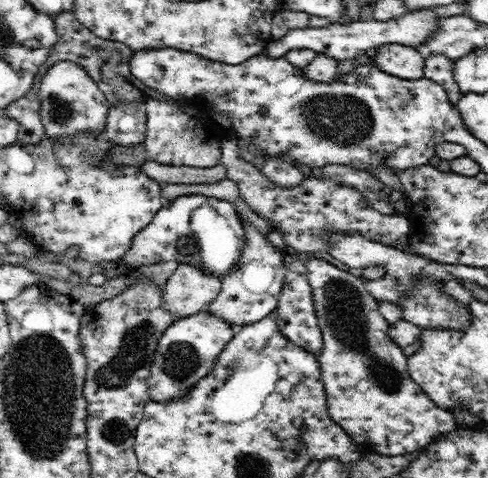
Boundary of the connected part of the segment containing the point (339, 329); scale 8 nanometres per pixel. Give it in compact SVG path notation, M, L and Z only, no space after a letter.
M310 257L305 263L318 327L324 345L317 354L326 395L328 416L361 448L386 456L400 456L423 449L429 442L453 431L458 422L449 410L437 406L408 372L407 358L388 337L390 324L378 311L379 301L368 293L369 283L339 270L324 259Z

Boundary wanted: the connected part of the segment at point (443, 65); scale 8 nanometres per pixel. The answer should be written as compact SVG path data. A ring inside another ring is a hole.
M431 53L424 59L423 76L437 82L448 95L450 104L457 106L462 96L462 91L452 74L455 62L442 53Z

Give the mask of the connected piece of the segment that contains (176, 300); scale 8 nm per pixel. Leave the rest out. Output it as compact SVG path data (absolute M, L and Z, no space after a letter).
M180 263L163 287L165 308L182 318L204 311L221 291L222 279L190 263Z

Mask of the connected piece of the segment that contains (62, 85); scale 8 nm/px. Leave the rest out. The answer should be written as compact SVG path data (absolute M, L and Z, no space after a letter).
M69 61L58 62L44 74L39 86L40 116L48 137L62 137L62 141L67 141L83 131L94 136L106 133L109 101L82 67Z

